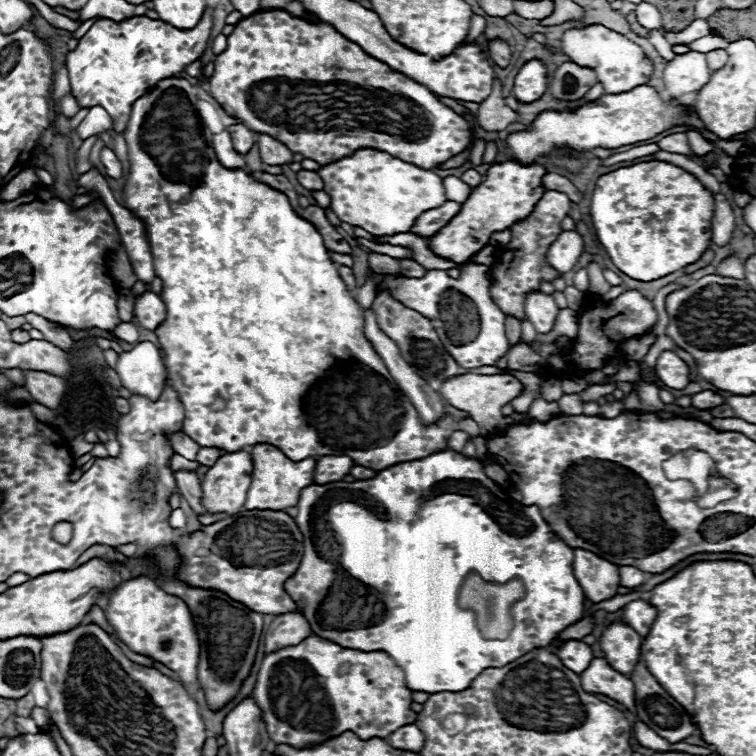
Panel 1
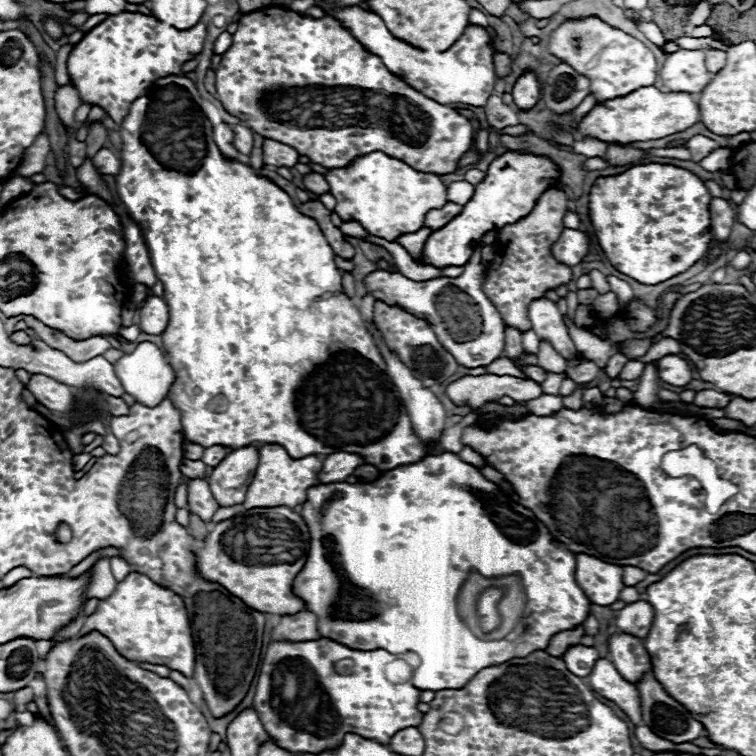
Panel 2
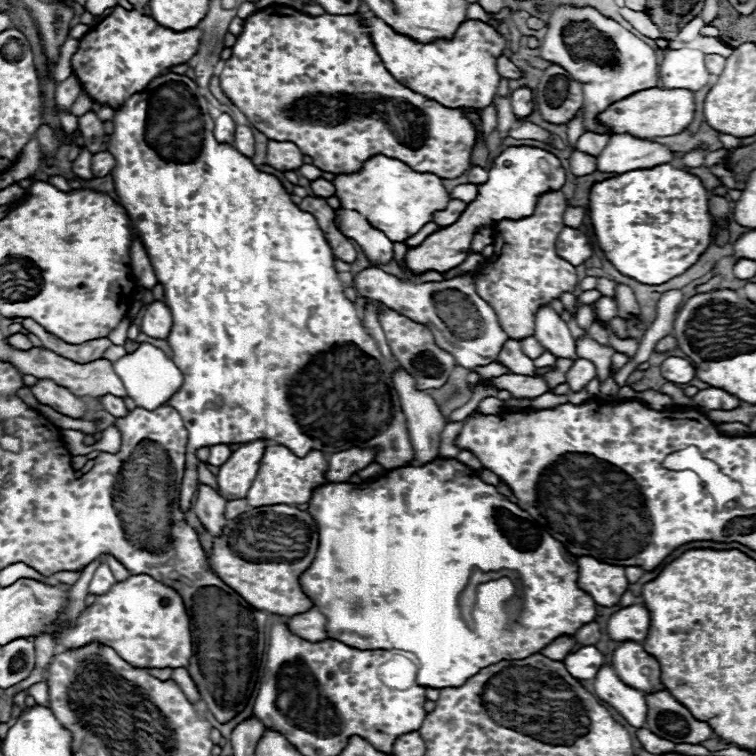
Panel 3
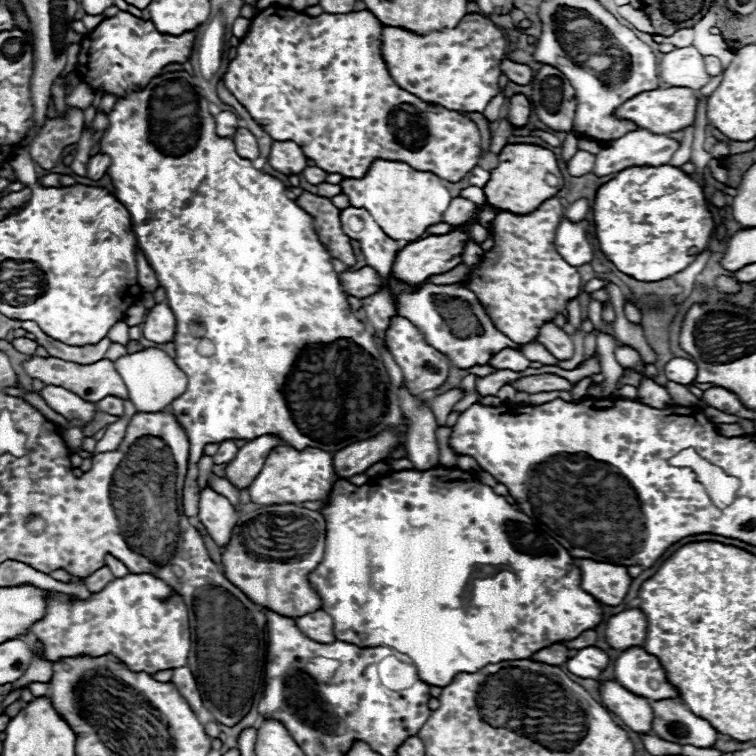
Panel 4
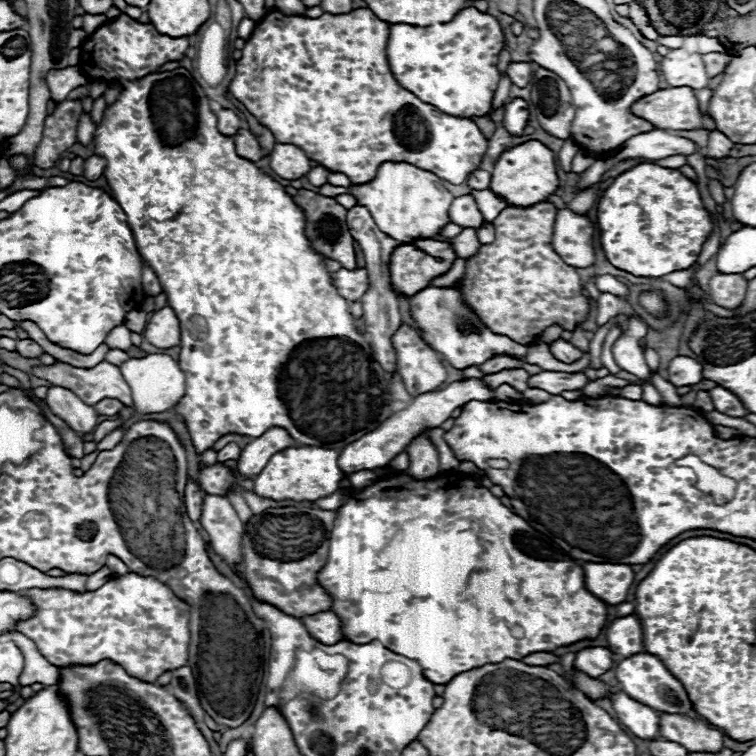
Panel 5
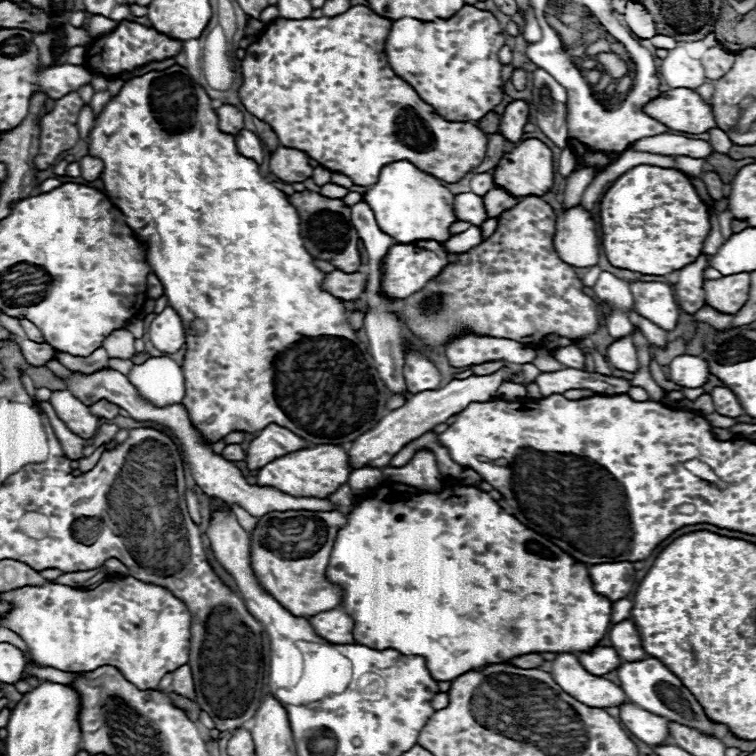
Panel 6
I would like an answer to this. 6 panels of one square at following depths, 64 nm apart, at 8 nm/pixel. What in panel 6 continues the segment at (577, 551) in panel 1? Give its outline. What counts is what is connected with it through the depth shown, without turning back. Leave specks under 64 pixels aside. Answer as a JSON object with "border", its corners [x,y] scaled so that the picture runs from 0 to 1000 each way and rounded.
{"border":[[[807,743],[778,749],[783,778],[788,786],[802,788],[807,796],[828,791],[841,772],[841,754],[833,743]]]}

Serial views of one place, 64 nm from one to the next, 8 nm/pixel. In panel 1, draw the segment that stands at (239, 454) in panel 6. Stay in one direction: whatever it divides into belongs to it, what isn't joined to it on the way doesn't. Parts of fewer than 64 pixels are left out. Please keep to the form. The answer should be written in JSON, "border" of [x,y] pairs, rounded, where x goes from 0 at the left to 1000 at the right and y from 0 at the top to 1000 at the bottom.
{"border":[[[267,590],[267,593],[262,595],[262,601],[259,601],[259,611],[270,614],[270,616],[280,616],[280,614],[283,614],[283,611],[286,611],[291,603],[294,603],[294,595]]]}

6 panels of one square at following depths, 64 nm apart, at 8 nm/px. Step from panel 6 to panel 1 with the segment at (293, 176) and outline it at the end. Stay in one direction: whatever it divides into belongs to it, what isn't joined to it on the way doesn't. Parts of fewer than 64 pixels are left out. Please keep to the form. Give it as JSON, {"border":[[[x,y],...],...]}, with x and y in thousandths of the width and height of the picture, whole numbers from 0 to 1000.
{"border":[[[341,177],[341,198],[344,198],[344,212],[357,220],[370,220],[370,217],[384,217],[386,214],[386,201],[368,188],[365,183],[354,177]]]}

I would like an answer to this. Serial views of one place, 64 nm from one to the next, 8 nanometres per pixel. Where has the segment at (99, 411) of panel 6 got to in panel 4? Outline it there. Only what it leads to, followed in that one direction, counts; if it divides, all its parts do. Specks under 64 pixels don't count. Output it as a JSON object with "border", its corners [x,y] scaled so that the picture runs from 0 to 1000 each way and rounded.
{"border":[[[140,524],[132,532],[127,532],[127,540],[132,545],[140,545],[140,548],[161,550],[164,548],[164,529],[161,526],[153,526],[153,524]]]}

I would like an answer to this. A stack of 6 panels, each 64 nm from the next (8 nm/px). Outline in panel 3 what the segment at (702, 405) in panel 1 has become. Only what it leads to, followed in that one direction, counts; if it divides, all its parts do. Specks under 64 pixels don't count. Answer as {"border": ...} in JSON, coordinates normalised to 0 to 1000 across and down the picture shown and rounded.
{"border":[[[934,513],[918,524],[918,534],[926,542],[966,542],[979,534],[979,529],[952,513]]]}

